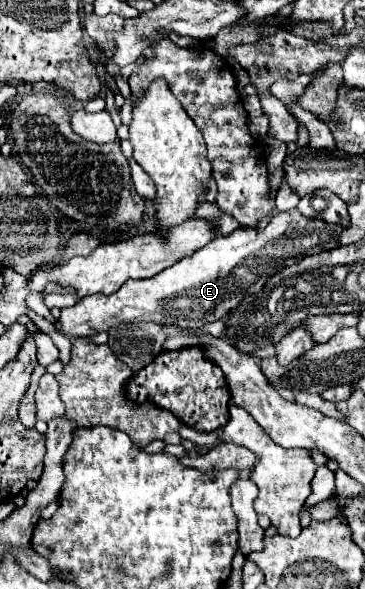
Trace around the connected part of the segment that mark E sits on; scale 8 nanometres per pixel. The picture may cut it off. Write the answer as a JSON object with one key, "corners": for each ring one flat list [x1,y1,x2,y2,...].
{"corners":[[297,208,281,212,273,216,263,230,237,228,229,236,215,236,213,242,155,274,155,278,125,282,109,296,93,294,79,300,75,306,61,312,57,330,75,338,107,332,113,326,129,322,201,328,203,324,227,318,245,294,257,294,265,286,267,278,277,274,281,268,291,266,305,256,335,248,341,230,343,228,323,220,305,218]]}

